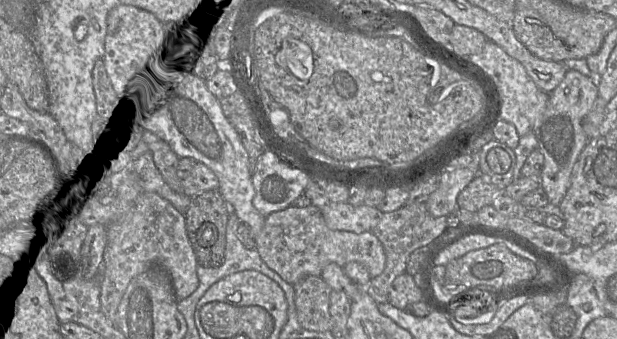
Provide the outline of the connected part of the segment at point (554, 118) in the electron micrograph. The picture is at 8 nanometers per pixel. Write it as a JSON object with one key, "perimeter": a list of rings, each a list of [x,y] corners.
{"perimeter":[[[567,69],[560,84],[549,93],[547,105],[533,127],[538,150],[544,156],[541,187],[550,202],[550,209],[557,210],[571,182],[571,174],[588,137],[582,127],[582,119],[591,110],[598,94],[597,78]]]}

